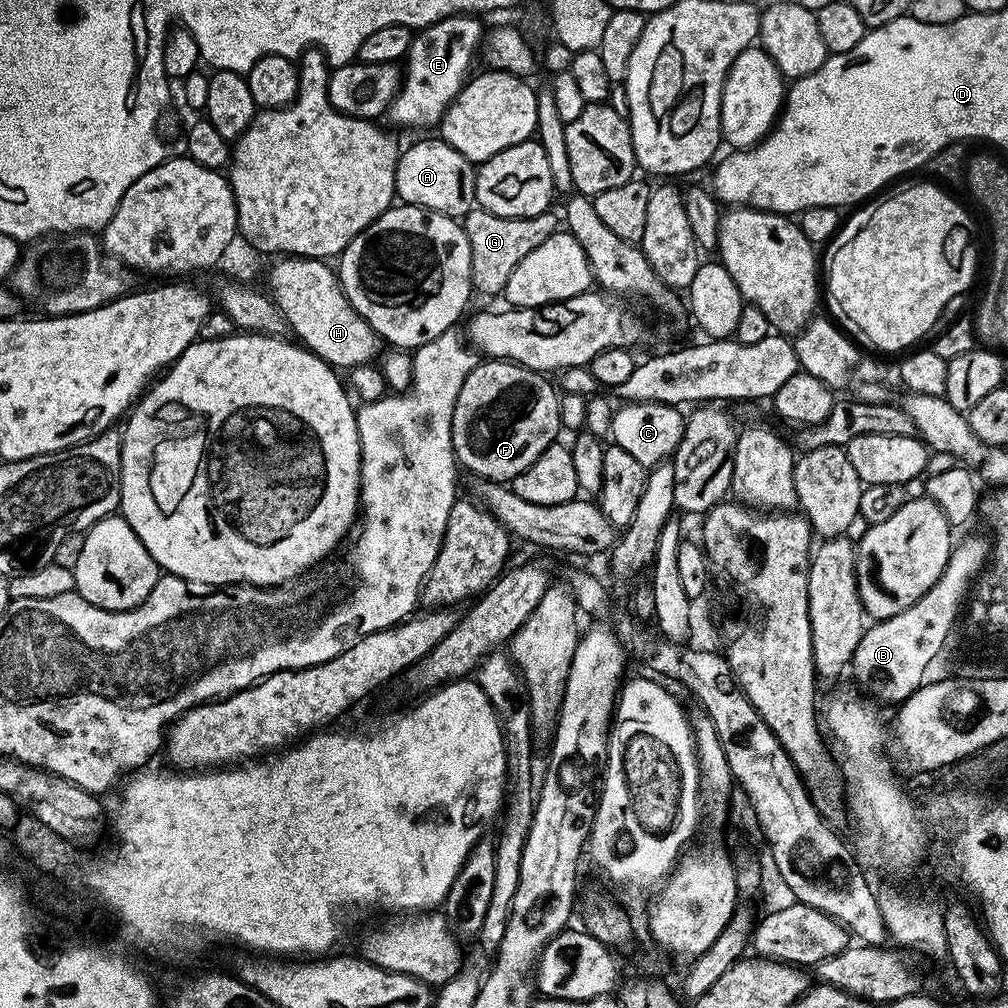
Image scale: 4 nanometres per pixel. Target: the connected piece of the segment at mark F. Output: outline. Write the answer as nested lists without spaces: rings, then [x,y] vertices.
[[[488,358],[483,362],[477,363],[476,367],[470,370],[466,382],[462,382],[462,390],[458,390],[458,402],[454,406],[454,418],[452,419],[452,449],[456,451],[457,461],[459,461],[463,467],[465,464],[465,466],[476,475],[476,478],[494,480],[497,482],[510,482],[518,474],[522,474],[522,470],[526,470],[530,467],[530,465],[554,443],[557,437],[559,437],[556,435],[562,432],[560,423],[561,397],[552,389],[552,384],[548,380],[551,379],[549,379],[547,375],[535,372],[529,368],[523,368],[520,364],[513,364],[511,360],[493,360]]]

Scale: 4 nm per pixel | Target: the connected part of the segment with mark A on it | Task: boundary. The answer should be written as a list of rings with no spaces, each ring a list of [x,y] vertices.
[[[420,140],[401,151],[396,164],[396,194],[405,204],[416,204],[432,212],[462,218],[477,207],[476,168],[444,140]]]

